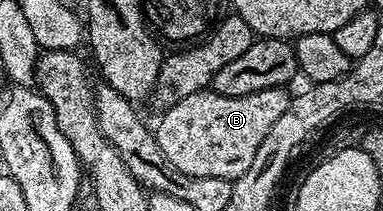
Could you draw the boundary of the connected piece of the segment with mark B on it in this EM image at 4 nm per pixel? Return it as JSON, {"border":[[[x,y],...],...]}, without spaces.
{"border":[[[268,88],[246,96],[224,96],[212,90],[191,94],[160,113],[161,121],[155,124],[159,150],[183,174],[234,181],[251,166],[267,130],[287,110],[291,99],[287,93],[285,88]]]}

